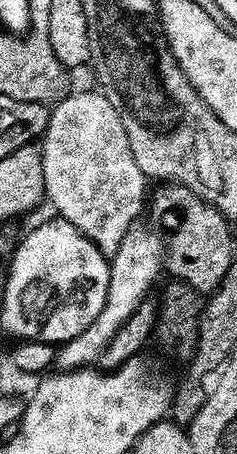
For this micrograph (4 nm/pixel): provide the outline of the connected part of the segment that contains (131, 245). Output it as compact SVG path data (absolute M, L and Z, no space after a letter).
M142 225L129 228L125 237L119 242L119 248L110 256L111 276L109 277L109 293L107 303L97 313L97 317L81 334L62 344L57 351L57 363L60 368L86 368L94 364L109 345L109 341L121 329L123 322L139 308L140 303L148 298L147 290L155 283L159 271L161 275L161 259L151 255L151 235Z

